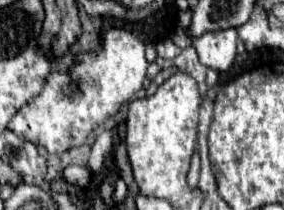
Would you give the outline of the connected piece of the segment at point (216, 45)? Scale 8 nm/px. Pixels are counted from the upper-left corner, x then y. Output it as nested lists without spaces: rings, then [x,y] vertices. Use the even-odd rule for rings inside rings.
[[[223,29],[205,33],[193,41],[199,61],[215,71],[227,71],[235,59],[237,47],[237,29]]]

